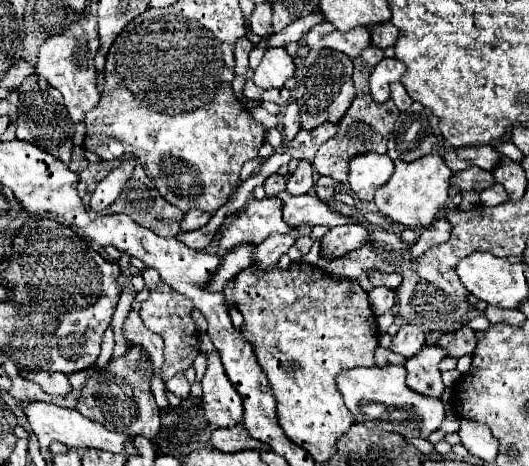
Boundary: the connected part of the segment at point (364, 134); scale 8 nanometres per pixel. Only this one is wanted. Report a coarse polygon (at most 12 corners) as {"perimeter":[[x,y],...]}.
{"perimeter":[[370,45],[354,61],[356,99],[320,145],[312,165],[348,181],[356,153],[388,151],[398,109],[368,89],[384,59]]}

